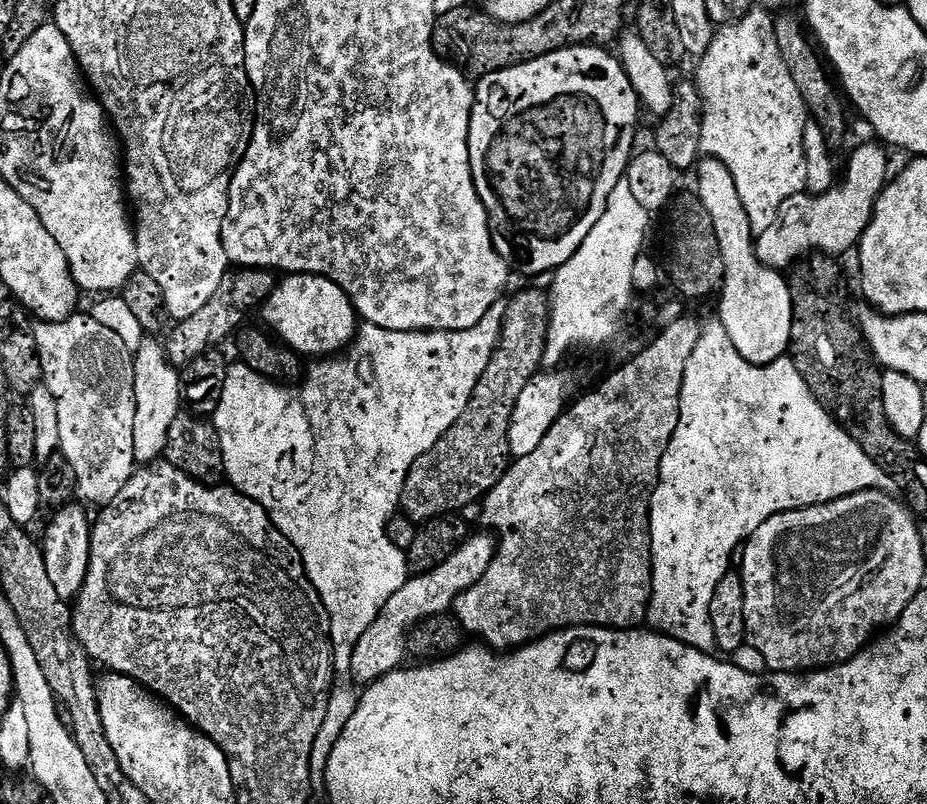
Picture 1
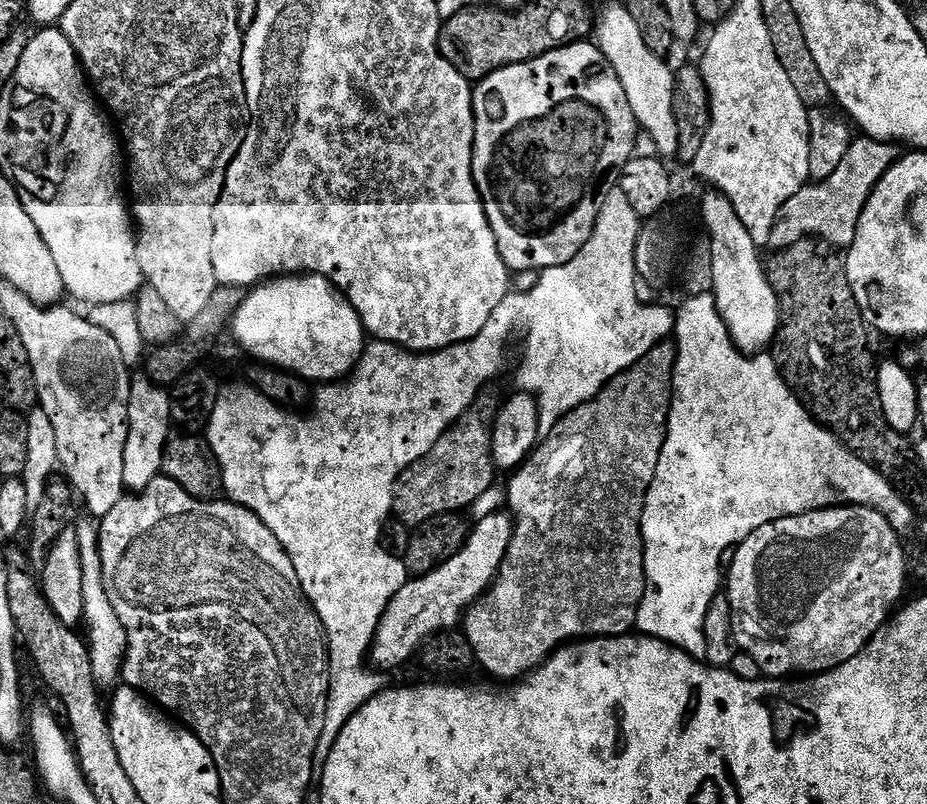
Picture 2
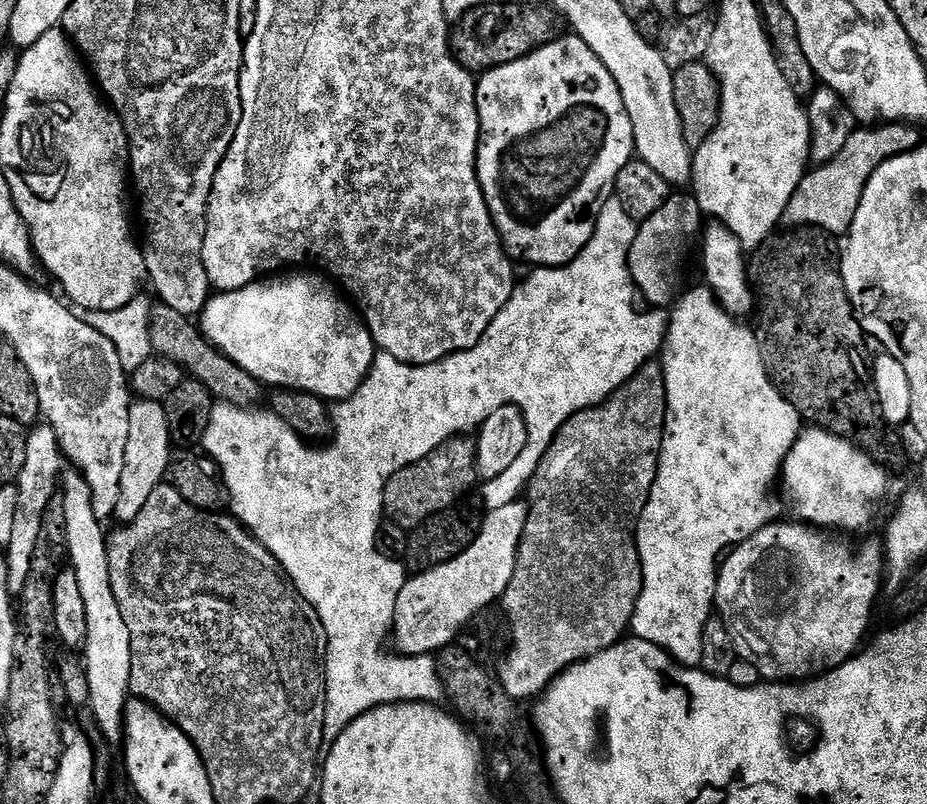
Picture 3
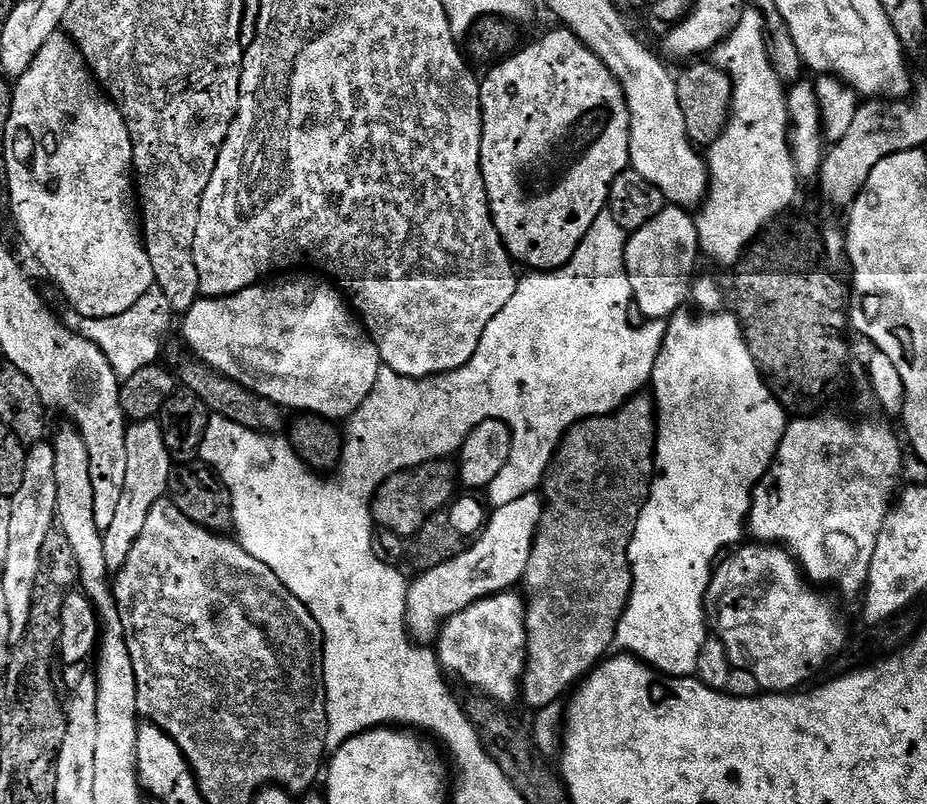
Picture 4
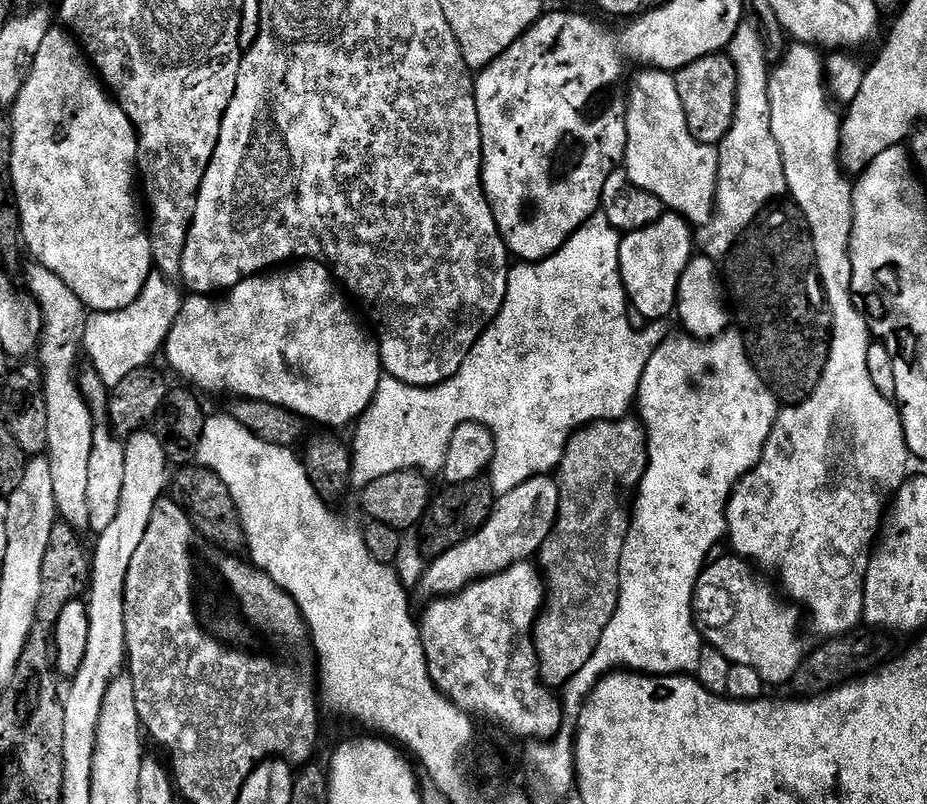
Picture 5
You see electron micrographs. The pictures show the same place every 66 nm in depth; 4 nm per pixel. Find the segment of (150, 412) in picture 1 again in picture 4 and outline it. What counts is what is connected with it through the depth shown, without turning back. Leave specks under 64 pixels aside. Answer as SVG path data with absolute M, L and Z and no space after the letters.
M159 419L129 423L126 434L126 490L122 490L118 511L114 513L110 526L103 529L108 569L119 570L126 562L138 534L142 534L142 526L146 526L146 517L150 515L154 502L165 499L173 467L174 458L168 453Z

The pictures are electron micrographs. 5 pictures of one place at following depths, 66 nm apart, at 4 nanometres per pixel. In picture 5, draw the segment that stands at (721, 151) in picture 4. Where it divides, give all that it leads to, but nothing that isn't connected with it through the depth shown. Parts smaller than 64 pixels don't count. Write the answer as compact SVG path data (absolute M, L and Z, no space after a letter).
M748 22L741 23L740 28L735 32L734 38L731 40L730 44L726 49L726 54L731 58L731 61L734 62L735 69L738 70L738 94L736 95L736 106L735 106L735 118L734 122L731 124L730 130L726 134L726 138L720 141L717 152L719 154L719 182L722 184L722 188L720 188L720 216L714 220L714 224L712 226L708 226L706 230L697 229L695 233L694 240L697 246L697 249L706 257L711 258L711 260L720 262L724 259L727 259L727 249L730 246L730 242L732 242L732 238L734 238L734 234L742 228L742 226L746 226L746 222L754 216L754 212L760 208L760 204L764 202L764 200L768 200L772 194L776 194L780 188L782 188L782 184L784 184L784 180L782 180L782 168L780 166L780 156L781 151L778 148L778 144L774 139L774 134L772 128L770 128L770 100L769 100L769 78L771 76L770 71L770 63L768 64L766 58L768 58L767 51L764 47L763 37L759 32L759 29L755 25L748 25Z

